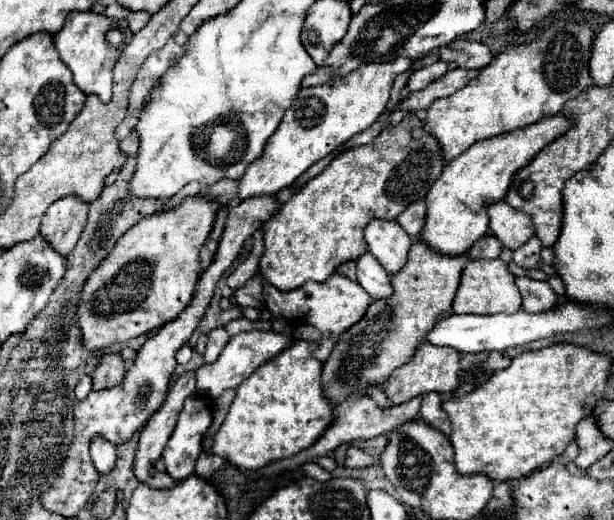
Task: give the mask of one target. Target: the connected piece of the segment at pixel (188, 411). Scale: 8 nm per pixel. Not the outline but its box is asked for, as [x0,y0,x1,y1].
[162,394,210,482]

